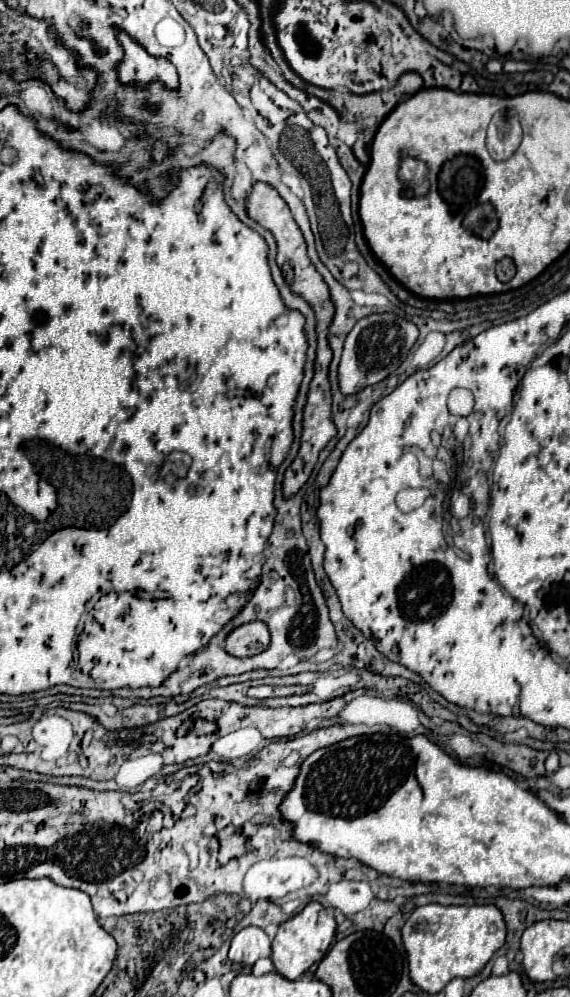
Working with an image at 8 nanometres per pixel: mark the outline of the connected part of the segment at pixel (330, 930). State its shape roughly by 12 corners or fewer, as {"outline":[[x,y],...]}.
{"outline":[[310,901],[278,927],[276,973],[300,979],[322,961],[334,915]]}

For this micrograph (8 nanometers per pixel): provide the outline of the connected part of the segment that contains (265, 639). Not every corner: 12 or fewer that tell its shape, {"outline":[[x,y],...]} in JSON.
{"outline":[[252,621],[234,629],[226,651],[252,657],[266,651],[270,631]]}

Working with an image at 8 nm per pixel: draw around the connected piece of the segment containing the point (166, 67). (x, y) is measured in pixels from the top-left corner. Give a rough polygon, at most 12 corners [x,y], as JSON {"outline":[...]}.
{"outline":[[118,33],[122,83],[162,81],[178,87],[168,59],[148,55],[132,37]]}

